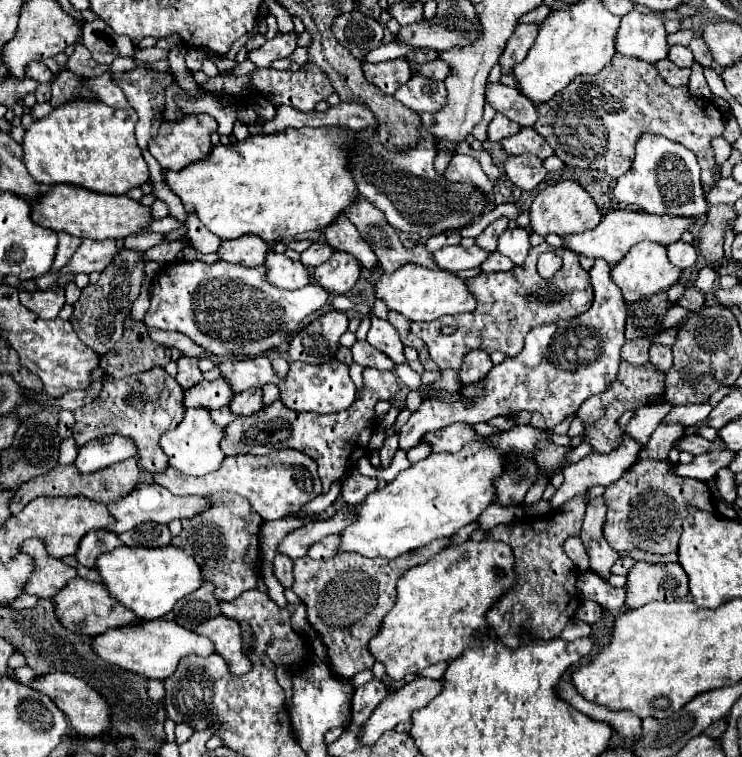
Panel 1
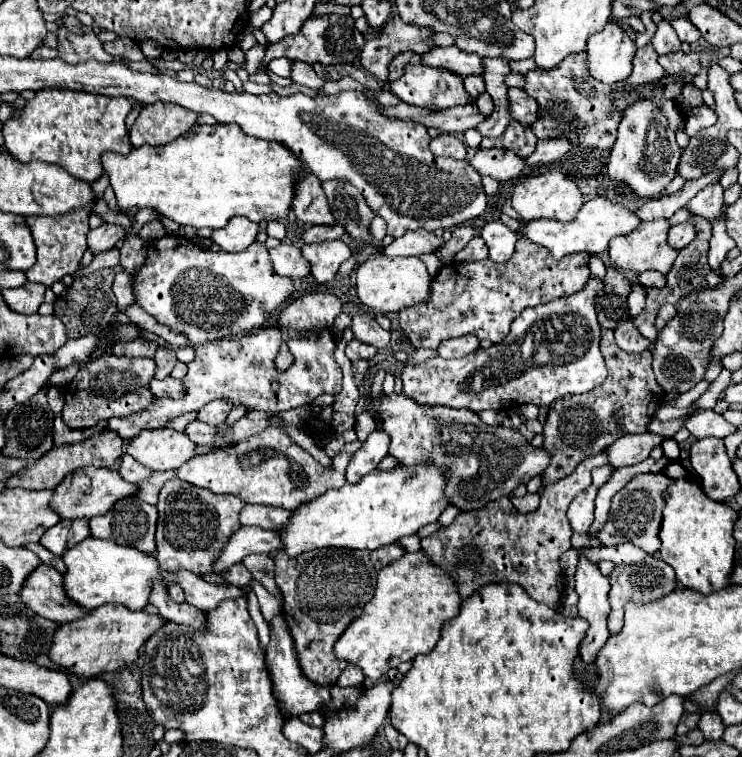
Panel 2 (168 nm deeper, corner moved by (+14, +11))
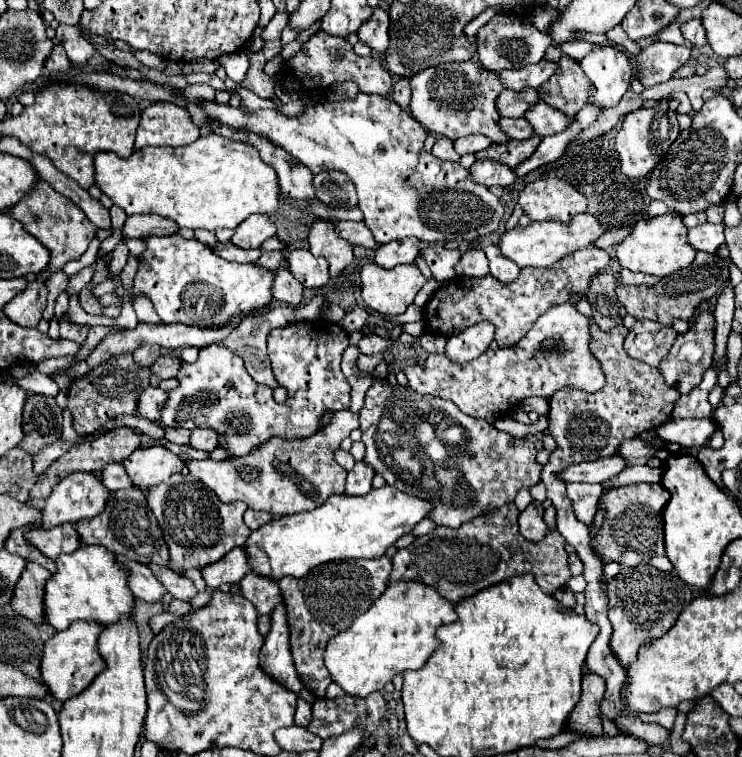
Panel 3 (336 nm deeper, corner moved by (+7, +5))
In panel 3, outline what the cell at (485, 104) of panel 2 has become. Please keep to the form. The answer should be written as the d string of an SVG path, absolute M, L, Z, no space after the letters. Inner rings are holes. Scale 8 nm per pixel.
M505 89L499 93L495 105L497 105L497 111L501 117L523 117L525 111L537 101L541 101L541 99L535 89L527 89L521 93Z

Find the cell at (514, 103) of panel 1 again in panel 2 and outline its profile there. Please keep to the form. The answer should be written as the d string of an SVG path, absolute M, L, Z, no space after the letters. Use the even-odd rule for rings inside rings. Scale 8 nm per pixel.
M508 89L508 99L512 119L524 125L532 125L538 119L538 105L528 93L524 93L522 89Z

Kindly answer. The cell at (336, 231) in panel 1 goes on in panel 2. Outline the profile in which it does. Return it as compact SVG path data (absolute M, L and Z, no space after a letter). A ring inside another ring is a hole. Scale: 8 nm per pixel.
M308 171L300 175L296 197L292 201L292 211L298 217L298 221L306 225L332 225L334 223L326 195L320 187L320 179Z

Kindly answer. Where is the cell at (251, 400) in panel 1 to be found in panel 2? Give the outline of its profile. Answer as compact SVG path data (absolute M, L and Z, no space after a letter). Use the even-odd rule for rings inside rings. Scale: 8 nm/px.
M212 401L212 403L208 403L208 405L204 405L200 411L198 411L198 415L196 415L196 419L198 421L202 421L202 423L206 423L206 425L212 425L212 427L220 427L222 423L224 423L224 419L228 417L228 413L230 413L230 409L232 409L232 405L228 403L228 401Z

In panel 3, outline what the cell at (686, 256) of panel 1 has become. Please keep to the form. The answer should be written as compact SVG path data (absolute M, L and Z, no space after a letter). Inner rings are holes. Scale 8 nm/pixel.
M705 223L705 225L699 225L699 227L693 227L689 229L687 233L687 239L689 239L689 245L695 249L695 251L705 251L705 253L715 253L715 249L719 245L725 243L725 237L723 237L723 225L713 225L713 223Z

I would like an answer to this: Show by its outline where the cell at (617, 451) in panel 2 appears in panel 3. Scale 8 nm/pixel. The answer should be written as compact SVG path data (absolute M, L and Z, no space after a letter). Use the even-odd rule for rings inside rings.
M611 455L611 457L597 459L597 461L571 465L563 473L559 473L559 477L563 481L567 481L567 483L571 483L571 481L605 483L605 481L613 479L615 475L619 475L625 467L627 467L627 463L625 463L625 459L621 455Z

